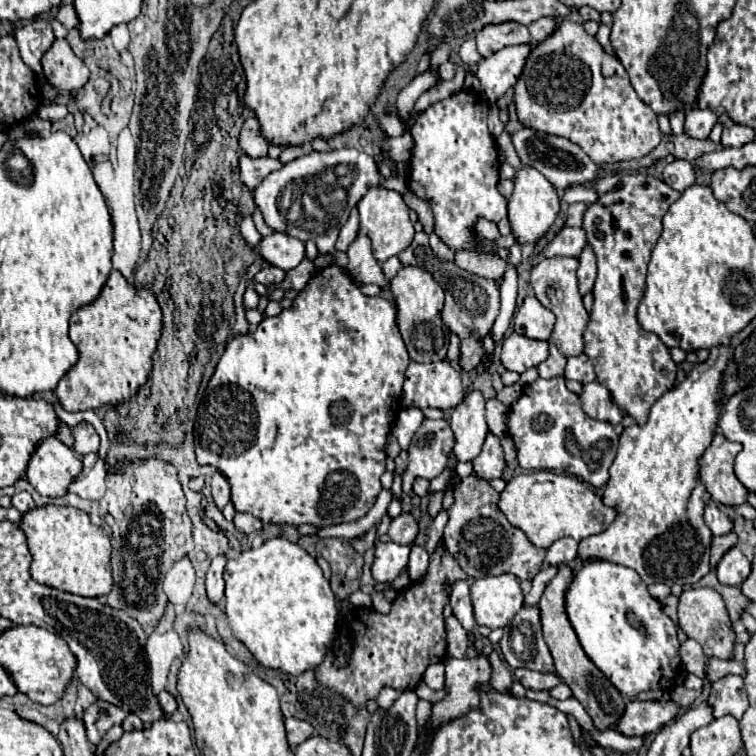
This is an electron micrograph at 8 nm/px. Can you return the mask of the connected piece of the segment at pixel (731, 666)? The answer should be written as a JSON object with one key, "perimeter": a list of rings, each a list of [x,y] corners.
{"perimeter":[[[710,659],[710,663],[708,663],[708,679],[714,683],[714,681],[718,681],[718,679],[722,679],[722,677],[726,677],[726,675],[730,675],[730,673],[734,673],[734,675],[746,675],[746,667],[744,667],[744,663],[740,663],[740,661],[734,661],[734,659],[728,659],[728,661],[724,661],[724,659]]]}

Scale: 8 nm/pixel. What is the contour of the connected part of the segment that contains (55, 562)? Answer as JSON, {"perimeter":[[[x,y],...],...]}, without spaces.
{"perimeter":[[[42,505],[26,511],[18,527],[24,531],[34,557],[30,567],[34,581],[82,597],[100,597],[112,591],[110,539],[102,527],[90,521],[88,513],[74,507]]]}

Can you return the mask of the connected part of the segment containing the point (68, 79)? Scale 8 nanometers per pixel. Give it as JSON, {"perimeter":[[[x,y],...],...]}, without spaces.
{"perimeter":[[[66,39],[54,41],[54,45],[42,57],[42,67],[44,67],[46,79],[54,87],[62,91],[70,91],[70,93],[84,87],[84,83],[90,77],[88,67],[82,63],[82,59],[74,55]]]}

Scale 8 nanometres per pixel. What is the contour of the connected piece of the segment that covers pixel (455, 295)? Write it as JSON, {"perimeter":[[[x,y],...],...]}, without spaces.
{"perimeter":[[[424,231],[414,235],[414,241],[410,243],[408,249],[404,249],[398,255],[398,259],[402,261],[402,265],[420,265],[420,267],[428,269],[432,275],[436,275],[440,285],[446,287],[446,305],[442,309],[442,321],[446,323],[446,327],[452,333],[456,333],[460,339],[476,337],[476,339],[484,341],[484,337],[492,329],[492,325],[498,317],[498,311],[500,311],[500,291],[494,281],[472,275],[472,273],[460,269],[456,263],[436,261],[436,257],[432,257],[432,249],[428,245],[428,235]]]}

